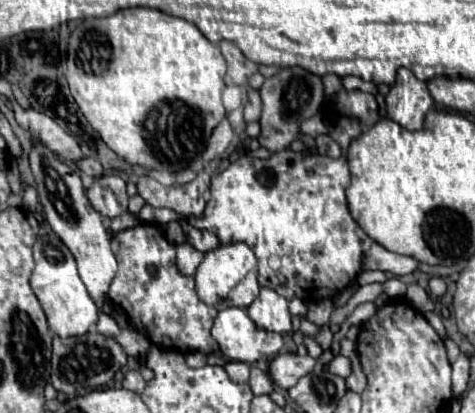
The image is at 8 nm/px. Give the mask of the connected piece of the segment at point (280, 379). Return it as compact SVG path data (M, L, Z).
M280 353L268 363L268 375L280 389L290 389L302 377L312 373L316 359L310 355L300 357L296 353Z

